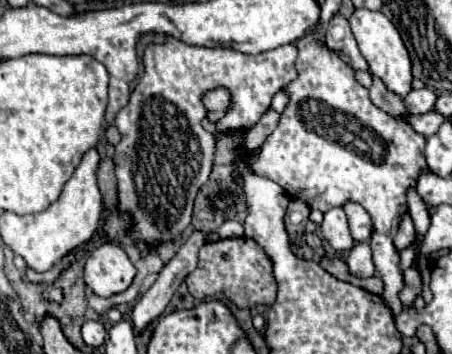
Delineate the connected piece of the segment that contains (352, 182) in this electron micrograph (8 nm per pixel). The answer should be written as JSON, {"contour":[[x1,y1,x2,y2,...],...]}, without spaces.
{"contour":[[310,30,304,38,298,40,298,60,296,60,298,78,290,82,284,90,290,94,290,104,282,112,282,120,278,128,266,138,258,162,250,166,254,174,264,176,280,184,290,198,298,198,306,202,312,210,328,212,328,208,342,206,344,202,352,200,364,206,364,210,372,218,372,234,370,234,370,248,374,254,374,266,384,280,384,294,388,308,394,314,402,312,402,302,398,292,402,290,402,272,398,268,400,254,392,244,394,234,398,232,402,214,408,210,406,192,408,188,416,186,418,174,428,170,424,158,424,136,420,136,408,122,398,122,396,118,388,116,386,112,378,110,370,98,368,90,360,86,354,78,354,70,338,58,326,46,318,46,316,32]]}

